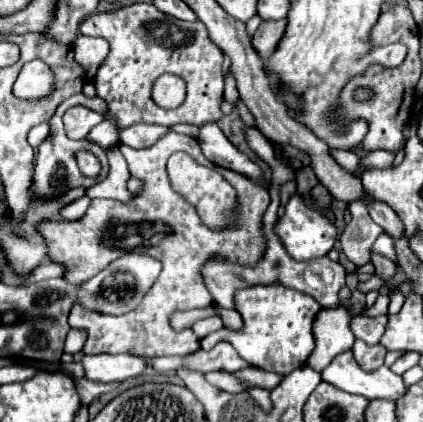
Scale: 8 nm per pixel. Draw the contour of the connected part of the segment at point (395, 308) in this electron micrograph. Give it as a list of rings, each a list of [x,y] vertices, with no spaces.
[[[394,289],[390,296],[390,304],[388,307],[388,315],[397,314],[405,302],[405,296],[398,289]]]

